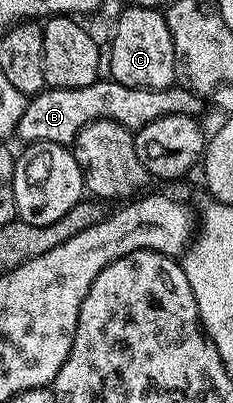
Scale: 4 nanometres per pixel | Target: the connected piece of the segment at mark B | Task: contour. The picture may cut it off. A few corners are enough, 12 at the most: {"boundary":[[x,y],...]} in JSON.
{"boundary":[[100,78],[44,87],[19,119],[24,145],[74,145],[89,122],[137,130],[200,115],[186,86],[161,90]]}

